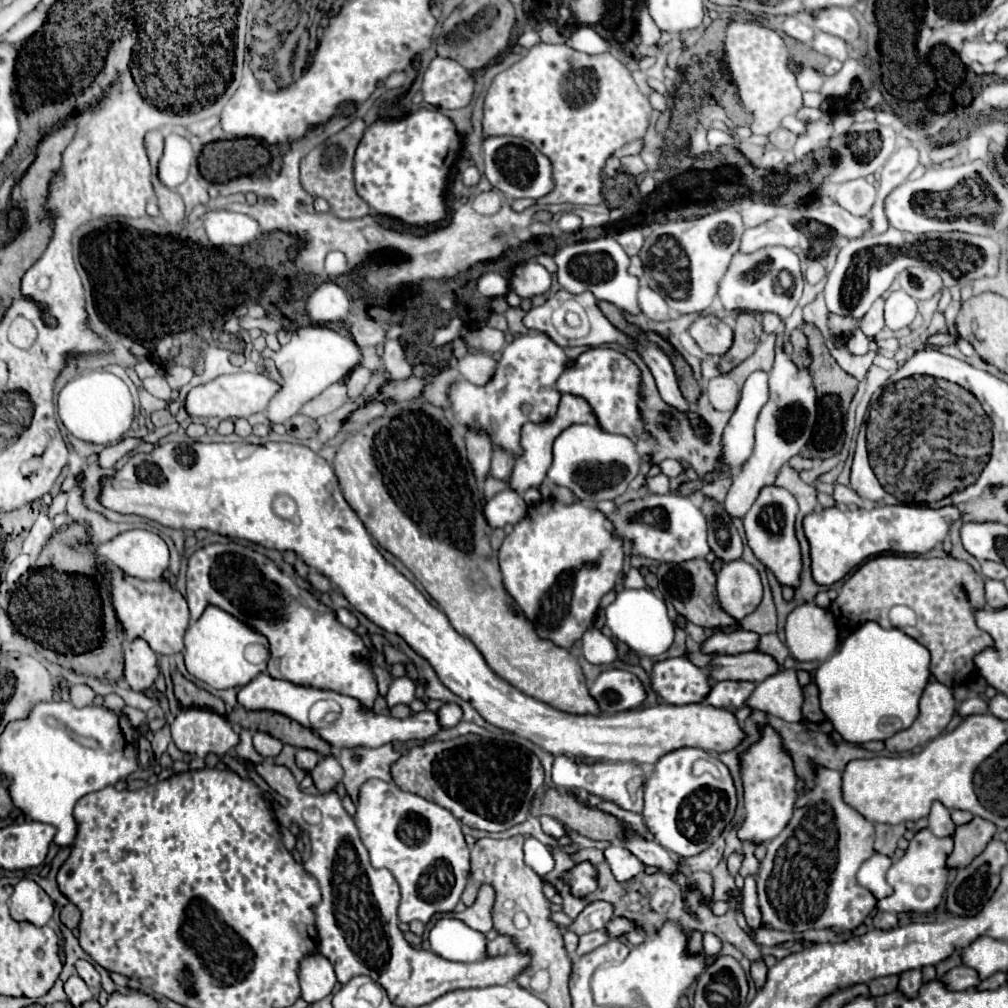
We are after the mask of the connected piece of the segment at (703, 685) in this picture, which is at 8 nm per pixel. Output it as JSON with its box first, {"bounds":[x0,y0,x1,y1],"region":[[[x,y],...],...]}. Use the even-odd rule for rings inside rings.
{"bounds":[650,657,710,705],"region":[[[686,657],[654,663],[650,671],[652,689],[672,705],[700,703],[710,691],[708,675]]]}

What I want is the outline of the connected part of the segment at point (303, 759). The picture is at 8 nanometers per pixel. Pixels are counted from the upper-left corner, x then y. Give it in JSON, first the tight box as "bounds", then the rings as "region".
{"bounds":[296,749,320,773],"region":[[[298,749],[298,753],[296,753],[296,765],[298,765],[300,769],[304,769],[306,773],[310,773],[310,771],[316,767],[318,761],[320,761],[318,753],[314,753],[314,751],[310,751],[310,749]]]}

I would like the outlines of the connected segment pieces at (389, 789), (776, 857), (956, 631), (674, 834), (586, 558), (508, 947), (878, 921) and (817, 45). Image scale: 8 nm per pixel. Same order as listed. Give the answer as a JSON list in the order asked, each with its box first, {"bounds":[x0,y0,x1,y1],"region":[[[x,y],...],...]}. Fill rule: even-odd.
[{"bounds":[354,779,470,923],"region":[[[370,779],[360,787],[354,821],[372,865],[388,869],[400,885],[400,921],[430,923],[434,915],[454,911],[470,875],[470,859],[460,821],[448,809],[402,791],[394,783]]]},{"bounds":[758,763,874,931],"region":[[[814,763],[814,787],[808,789],[804,795],[800,795],[796,799],[796,805],[794,805],[794,815],[790,819],[790,823],[786,825],[786,829],[768,843],[766,847],[766,857],[762,859],[760,863],[760,871],[758,871],[758,905],[762,909],[762,923],[766,927],[772,927],[772,929],[780,929],[780,931],[806,931],[806,929],[854,929],[858,925],[862,925],[862,921],[870,915],[870,911],[874,909],[874,895],[870,895],[870,891],[866,891],[862,885],[858,885],[856,881],[856,873],[858,873],[858,867],[870,857],[874,855],[874,825],[864,819],[858,811],[854,811],[852,807],[848,807],[842,799],[842,773],[840,771],[834,771],[834,769],[828,769],[824,765],[818,765]]]},{"bounds":[830,555,992,689],"region":[[[880,555],[868,559],[850,575],[838,597],[832,601],[830,613],[840,625],[876,621],[888,629],[892,627],[888,611],[894,605],[906,605],[916,613],[916,625],[906,627],[904,631],[932,653],[932,675],[952,689],[968,685],[974,677],[974,655],[992,643],[990,635],[974,621],[974,607],[986,605],[984,583],[976,577],[974,569],[950,555],[944,559]]]},{"bounds":[642,747,736,857],"region":[[[684,747],[666,753],[662,759],[658,759],[644,785],[642,815],[650,833],[664,849],[674,851],[676,855],[682,857],[700,855],[702,851],[706,851],[720,837],[724,827],[732,821],[734,811],[736,811],[736,789],[728,767],[718,757],[702,749]],[[698,759],[712,761],[718,767],[720,777],[714,777],[710,773],[696,777],[692,773],[692,765]]]},{"bounds":[498,499,622,649],"region":[[[552,499],[528,509],[526,517],[514,525],[510,535],[506,535],[498,553],[504,587],[510,597],[518,603],[526,619],[532,621],[540,639],[550,639],[564,649],[572,649],[592,625],[602,597],[616,585],[618,573],[622,571],[622,559],[622,541],[612,537],[612,523],[598,509],[584,507],[582,503],[562,505]]]},{"bounds":[486,935,514,957],"region":[[[498,935],[494,941],[490,941],[486,945],[486,957],[496,957],[496,955],[510,955],[514,951],[514,945],[512,945],[512,939],[510,937],[504,937],[504,935]]]},{"bounds":[874,911,898,929],"region":[[[878,911],[874,915],[874,927],[882,927],[882,929],[890,929],[890,927],[896,927],[898,925],[898,917],[894,913],[884,913],[884,911]]]},{"bounds":[812,33,848,61],"region":[[[816,33],[814,41],[812,41],[812,49],[826,55],[826,57],[836,57],[840,61],[844,61],[848,57],[848,45],[828,33]]]}]

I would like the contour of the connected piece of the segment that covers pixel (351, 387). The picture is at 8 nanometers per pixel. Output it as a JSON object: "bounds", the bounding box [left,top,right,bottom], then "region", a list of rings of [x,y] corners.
{"bounds":[346,365,372,399],"region":[[[358,365],[358,367],[354,367],[354,369],[350,371],[348,381],[346,381],[350,399],[356,399],[356,397],[360,397],[360,395],[364,393],[366,385],[370,383],[370,377],[372,377],[372,371],[370,371],[368,367],[364,367],[364,365]]]}

